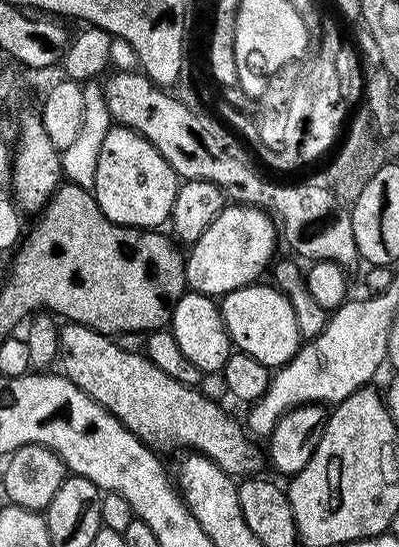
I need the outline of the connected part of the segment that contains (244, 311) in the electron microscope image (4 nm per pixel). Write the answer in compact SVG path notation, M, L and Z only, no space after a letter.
M262 281L250 283L223 295L220 306L231 344L237 350L256 357L256 361L264 366L277 369L292 361L304 340L296 325L296 313L290 304L290 297L278 290L277 286L265 287L264 284Z

